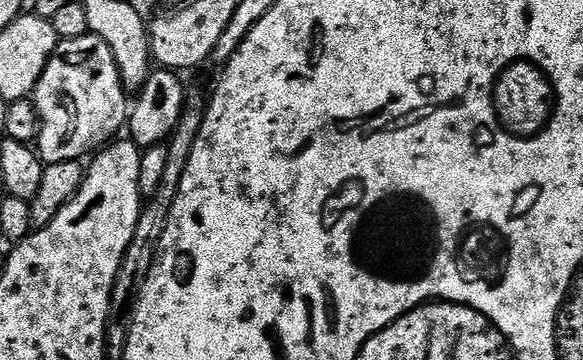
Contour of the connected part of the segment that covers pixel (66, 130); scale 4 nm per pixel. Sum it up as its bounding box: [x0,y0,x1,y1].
[31,34,131,164]

